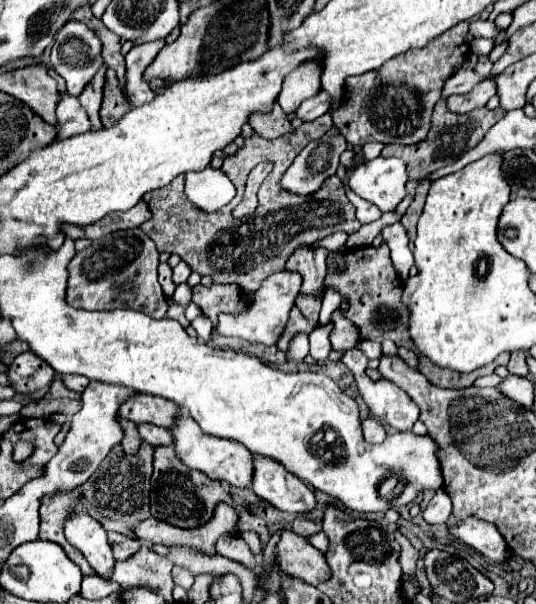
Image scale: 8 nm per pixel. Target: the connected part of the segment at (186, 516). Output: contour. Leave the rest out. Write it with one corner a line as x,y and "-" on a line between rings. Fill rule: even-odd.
157,446
155,448
153,478
151,478
151,514
157,520
163,520
163,522
179,526
179,528
189,528
189,530
199,528
199,526
207,524
213,518
215,506
219,502
227,502
237,510
237,514
239,514
239,522
235,526
237,532
251,530
251,532
259,534
263,546
269,542
269,528
267,528
265,520
255,516
249,508
237,504
221,482
213,482
211,478
205,478
205,474
201,474
199,470
193,470
193,468
185,466
177,458
177,454
175,454
175,450
171,446
165,446
165,448

